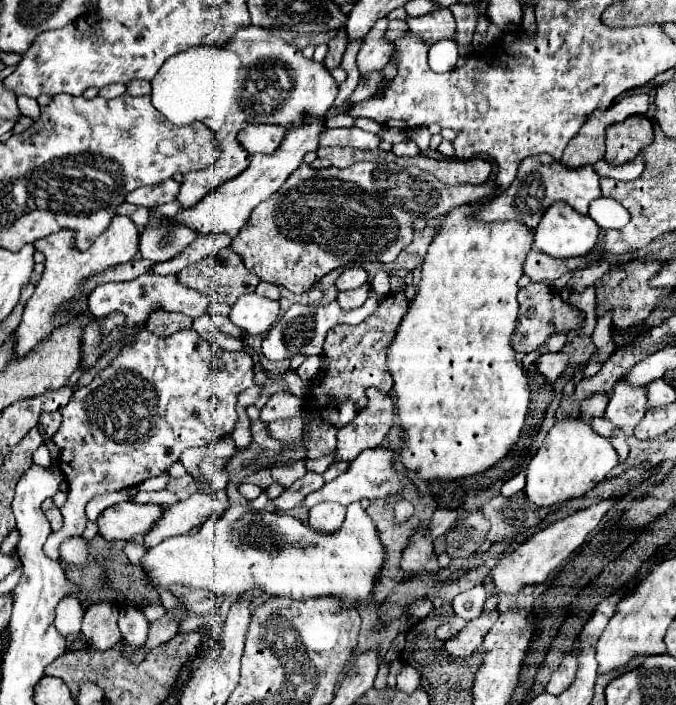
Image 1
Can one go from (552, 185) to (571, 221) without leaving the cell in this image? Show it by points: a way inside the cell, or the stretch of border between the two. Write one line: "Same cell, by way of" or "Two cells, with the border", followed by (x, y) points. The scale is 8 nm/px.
Two cells, with the border (535, 229), (538, 227), (544, 212), (552, 204), (557, 203), (557, 201), (570, 204), (580, 214), (588, 213)

